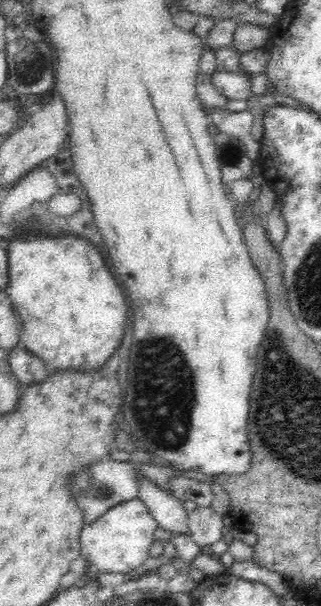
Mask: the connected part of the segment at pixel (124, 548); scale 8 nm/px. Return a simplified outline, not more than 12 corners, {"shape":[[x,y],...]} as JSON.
{"shape":[[139,498],[81,532],[94,575],[149,558],[158,523]]}

